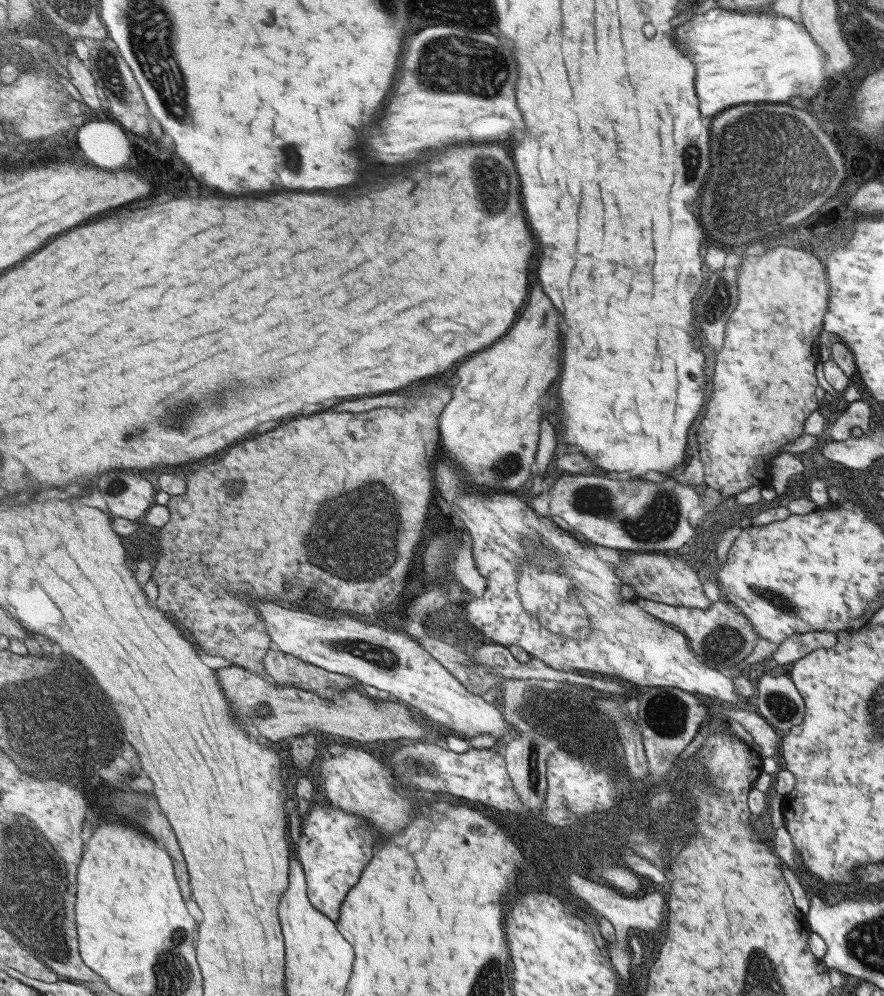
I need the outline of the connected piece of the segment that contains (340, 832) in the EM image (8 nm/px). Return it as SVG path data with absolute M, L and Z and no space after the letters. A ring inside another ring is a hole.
M319 803L307 806L296 853L304 865L312 903L331 920L338 921L347 892L353 888L353 884L359 878L359 872L371 858L375 838L367 821L359 819L357 815L345 809L333 804L327 806Z

